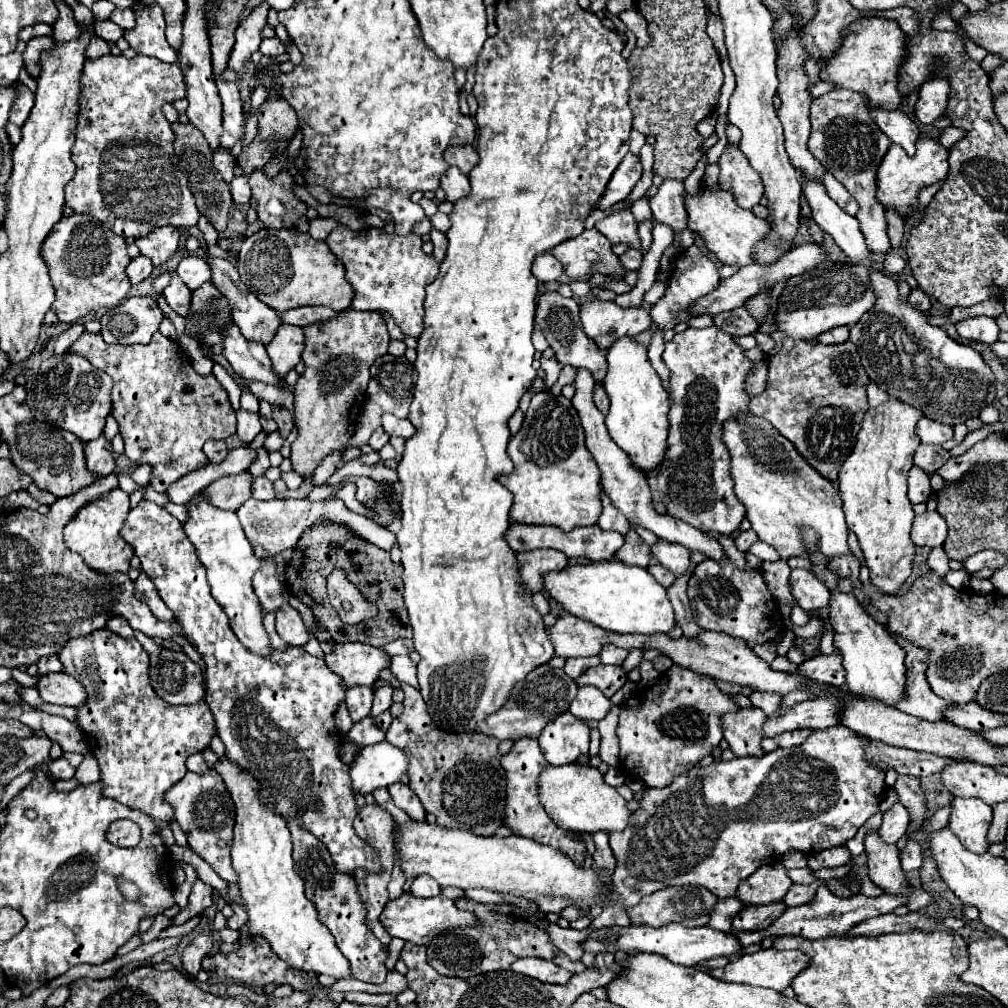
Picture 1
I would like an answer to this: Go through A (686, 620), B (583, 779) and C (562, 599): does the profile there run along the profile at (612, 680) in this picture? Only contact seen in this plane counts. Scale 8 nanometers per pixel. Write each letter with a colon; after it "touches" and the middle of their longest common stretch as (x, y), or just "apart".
A: apart
B: apart
C: apart

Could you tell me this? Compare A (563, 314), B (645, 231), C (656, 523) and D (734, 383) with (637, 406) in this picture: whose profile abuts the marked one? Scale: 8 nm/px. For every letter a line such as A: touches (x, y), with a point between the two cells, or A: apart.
A: touches (606, 366)
B: apart
C: touches (621, 448)
D: touches (666, 436)

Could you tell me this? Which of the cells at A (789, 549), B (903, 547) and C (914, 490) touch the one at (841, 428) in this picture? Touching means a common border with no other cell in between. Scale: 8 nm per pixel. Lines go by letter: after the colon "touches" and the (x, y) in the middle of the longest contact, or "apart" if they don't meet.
A: touches (793, 446)
B: touches (853, 447)
C: apart

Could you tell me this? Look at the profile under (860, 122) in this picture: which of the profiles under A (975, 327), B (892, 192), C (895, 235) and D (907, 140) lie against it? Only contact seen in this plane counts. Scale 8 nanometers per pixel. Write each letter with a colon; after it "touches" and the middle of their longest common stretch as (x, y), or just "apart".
A: apart
B: touches (875, 179)
C: touches (886, 230)
D: touches (879, 127)

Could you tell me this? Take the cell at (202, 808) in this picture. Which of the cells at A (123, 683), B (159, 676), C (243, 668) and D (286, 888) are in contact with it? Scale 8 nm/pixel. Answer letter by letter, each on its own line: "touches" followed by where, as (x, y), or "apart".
A: touches (168, 790)
B: apart
C: apart
D: touches (234, 822)

